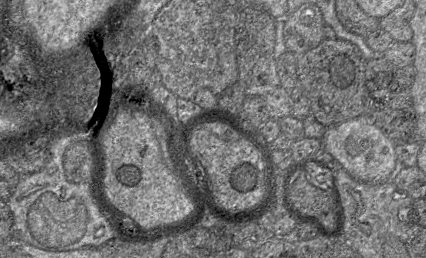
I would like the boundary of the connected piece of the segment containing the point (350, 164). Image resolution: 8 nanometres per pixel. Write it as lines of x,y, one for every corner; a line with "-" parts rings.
366,115
326,127
322,146
334,157
338,166
346,170
354,179
364,183
383,183
390,180
396,162
396,145

